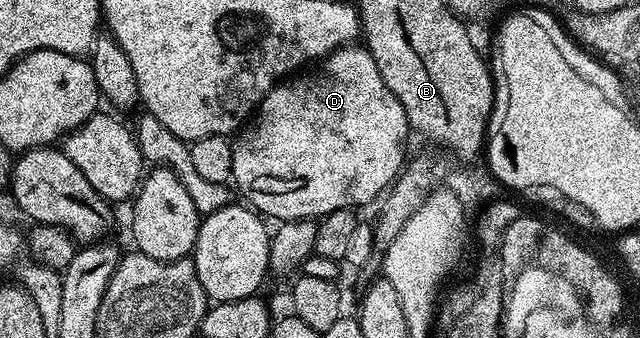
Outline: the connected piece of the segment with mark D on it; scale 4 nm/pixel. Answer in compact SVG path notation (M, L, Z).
M349 45L340 47L336 51L333 51L331 55L327 56L319 64L319 67L320 71L314 72L313 75L301 74L299 77L292 77L287 81L277 83L269 95L260 102L260 106L255 112L251 122L232 139L234 169L232 170L231 182L234 184L234 187L236 183L237 188L235 187L235 190L237 192L240 190L249 199L245 200L261 216L267 217L269 220L319 220L321 217L334 213L343 207L361 209L360 207L366 206L371 199L375 199L375 201L379 200L388 191L406 163L404 146L408 143L408 135L410 136L408 118L402 109L402 105L398 101L398 97L394 97L394 93L390 93L390 89L386 89L386 81L382 81L382 73L378 73L378 65L374 65L374 57L368 51L367 46Z

